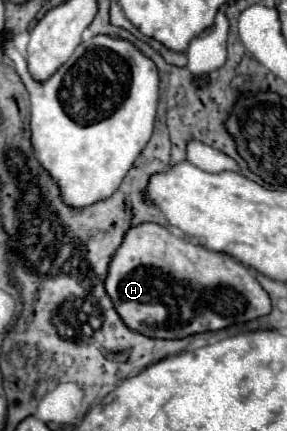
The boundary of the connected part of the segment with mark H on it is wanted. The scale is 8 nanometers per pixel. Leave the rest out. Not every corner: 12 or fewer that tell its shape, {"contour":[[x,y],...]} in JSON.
{"contour":[[159,223],[127,231],[105,287],[159,339],[247,323],[269,295]]}

